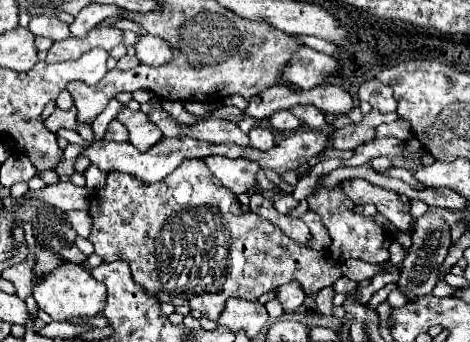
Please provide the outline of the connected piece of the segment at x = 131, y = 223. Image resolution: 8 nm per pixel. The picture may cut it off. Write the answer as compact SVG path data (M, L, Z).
M185 159L171 175L157 183L143 183L129 173L109 171L105 187L95 193L93 201L95 207L89 211L93 223L89 241L93 243L95 253L103 257L105 263L127 261L135 283L157 297L157 301L173 305L181 305L183 301L211 321L217 319L229 297L257 301L273 287L291 281L297 281L305 295L317 295L343 275L339 263L331 261L323 251L297 247L297 243L277 231L273 223L253 213L243 213L237 197L213 179L205 167L205 159Z

